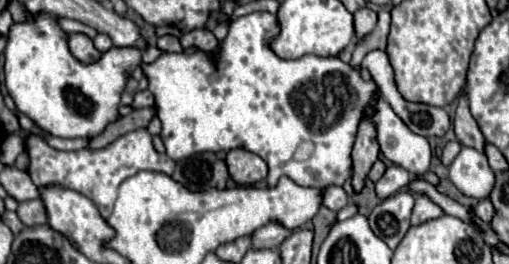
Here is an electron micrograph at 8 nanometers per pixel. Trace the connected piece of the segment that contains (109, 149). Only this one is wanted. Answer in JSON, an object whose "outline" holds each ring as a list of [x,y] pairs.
{"outline":[[[146,129],[130,131],[102,149],[80,149],[80,151],[56,151],[54,147],[50,147],[46,143],[46,139],[42,135],[32,133],[26,137],[24,149],[30,157],[28,173],[30,173],[32,181],[36,183],[36,187],[60,185],[64,189],[78,191],[96,203],[102,217],[110,215],[110,211],[114,207],[116,191],[124,179],[128,179],[134,173],[144,171],[144,169],[158,171],[164,175],[172,175],[172,171],[174,171],[174,161],[168,155],[160,155],[154,149],[152,135]]]}

